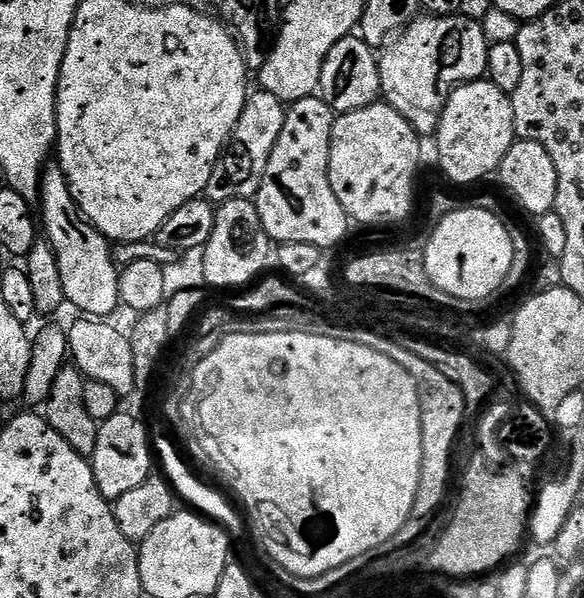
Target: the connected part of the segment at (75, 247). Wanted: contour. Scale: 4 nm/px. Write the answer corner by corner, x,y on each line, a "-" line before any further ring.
48,163
43,169
43,185
39,187
37,208
41,213
42,235
55,252
57,270
61,270
61,286
65,286
67,304
87,318
111,318
121,308
119,269
111,257
112,245
75,205
65,174
58,163

